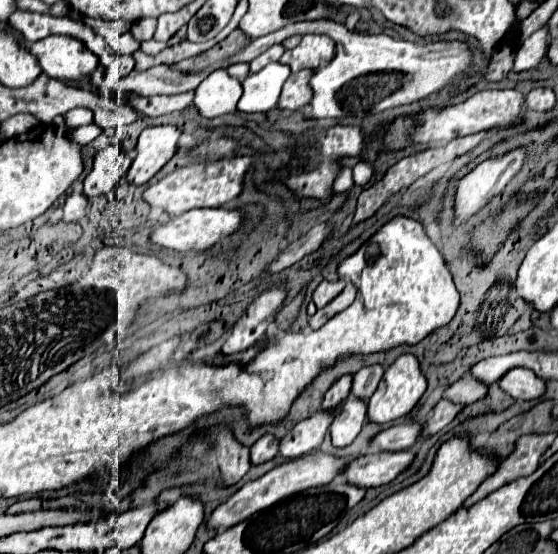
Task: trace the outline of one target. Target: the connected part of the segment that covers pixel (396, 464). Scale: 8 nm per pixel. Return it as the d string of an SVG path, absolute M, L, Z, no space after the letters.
M384 451L384 453L366 453L356 459L352 459L342 475L348 483L368 489L378 487L384 483L390 483L400 471L404 471L414 459L414 451Z

